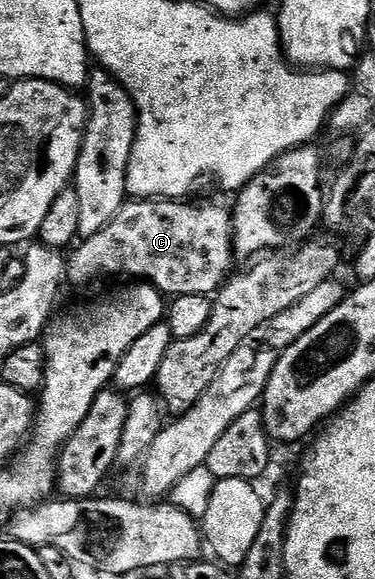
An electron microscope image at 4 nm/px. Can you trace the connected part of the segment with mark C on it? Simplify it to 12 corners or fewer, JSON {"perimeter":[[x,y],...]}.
{"perimeter":[[131,199],[70,252],[66,282],[110,275],[214,296],[233,215]]}

